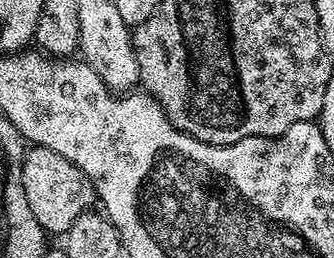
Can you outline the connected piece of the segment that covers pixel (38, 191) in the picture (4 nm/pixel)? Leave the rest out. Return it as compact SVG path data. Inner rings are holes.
M31 146L23 155L23 183L25 197L37 224L51 236L66 235L67 230L77 220L77 216L88 213L96 205L95 189L90 180L65 156L53 152L53 148ZM92 205L92 206L91 206Z

